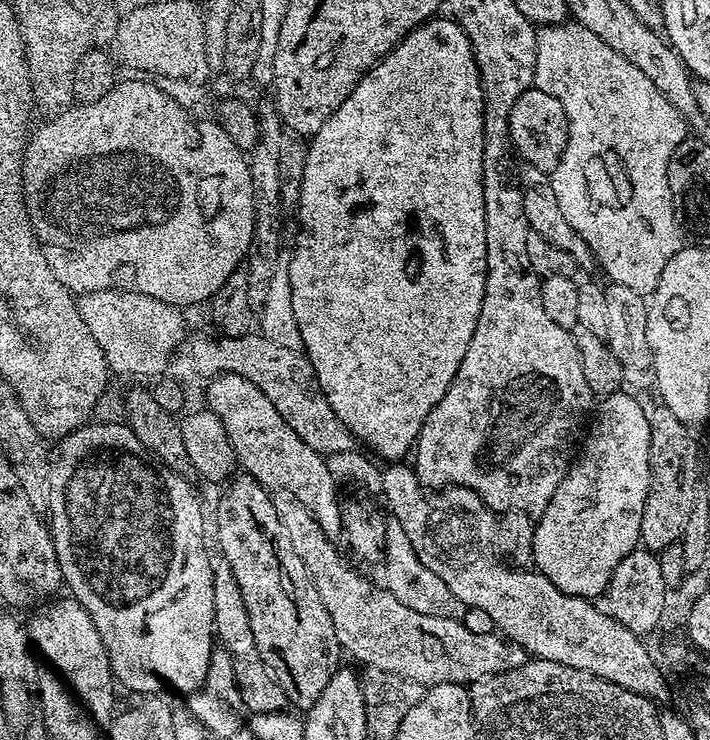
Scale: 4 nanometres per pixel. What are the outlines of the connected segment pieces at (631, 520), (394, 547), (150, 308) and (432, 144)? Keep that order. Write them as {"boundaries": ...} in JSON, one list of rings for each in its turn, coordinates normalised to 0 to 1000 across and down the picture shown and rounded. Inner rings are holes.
{"boundaries":[[[[875,527],[844,542],[845,553],[842,546],[814,615],[792,651],[786,651],[786,662],[780,662],[775,684],[769,684],[752,708],[754,772],[800,804],[849,807],[870,759],[876,759],[876,754],[901,735],[904,689],[915,651],[915,570],[910,551],[889,534],[894,535],[889,528]]],[[[556,700],[545,704],[539,768],[541,778],[546,782],[544,785],[546,800],[555,803],[555,808],[561,808],[577,824],[586,824],[592,830],[617,831],[621,835],[652,839],[656,826],[654,818],[639,808],[639,803],[634,803],[628,786],[623,786],[623,781],[617,781],[611,770],[601,768],[594,754],[589,754],[589,749],[583,746],[583,738],[577,735],[577,727],[572,727],[572,716],[566,716],[566,711]]],[[[162,392],[120,395],[107,412],[115,424],[115,435],[127,441],[127,451],[132,451],[132,462],[138,462],[159,504],[224,509],[248,469],[259,459],[259,427],[254,423],[258,420],[246,411],[235,411],[206,397]]],[[[610,24],[569,50],[566,58],[559,59],[535,85],[524,91],[507,107],[504,116],[499,116],[493,132],[487,132],[487,138],[482,138],[482,143],[476,143],[476,149],[470,149],[470,154],[465,154],[465,165],[459,165],[459,170],[454,170],[454,176],[448,176],[448,181],[438,185],[434,196],[434,212],[431,214],[431,235],[425,241],[425,257],[420,272],[424,314],[423,320],[417,324],[417,336],[410,336],[408,341],[411,349],[408,354],[408,399],[414,407],[414,430],[420,435],[420,446],[425,446],[427,477],[442,495],[454,532],[459,532],[459,543],[465,543],[470,559],[476,559],[479,569],[490,577],[514,607],[523,608],[541,624],[568,623],[569,615],[573,611],[576,615],[582,609],[606,554],[611,554],[611,549],[617,549],[617,543],[623,543],[634,516],[639,516],[639,505],[645,505],[645,495],[651,495],[651,484],[656,484],[656,472],[662,469],[662,457],[668,457],[668,446],[673,441],[673,424],[679,419],[679,403],[685,392],[685,289],[682,288],[682,270],[679,268],[680,241],[673,236],[673,228],[680,223],[680,122],[676,115],[675,92],[669,84],[669,73],[665,72],[662,51],[658,50],[642,27],[637,24],[620,26]]]]}

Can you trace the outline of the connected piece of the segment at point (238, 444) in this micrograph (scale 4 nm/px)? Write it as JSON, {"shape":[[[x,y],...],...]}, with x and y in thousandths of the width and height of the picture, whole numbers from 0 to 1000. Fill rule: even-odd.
{"shape":[[[327,503],[306,507],[300,514],[304,515],[293,524],[290,551],[307,564],[313,576],[318,576],[337,631],[373,659],[394,659],[389,662],[425,678],[425,684],[442,695],[442,705],[454,711],[458,722],[477,726],[485,711],[482,674],[473,666],[476,655],[465,641],[461,620],[437,608],[437,603],[431,603],[431,597],[425,597],[425,592],[403,576],[403,565],[386,554],[386,543],[380,543],[380,538],[375,538],[372,528],[358,522],[358,516]]]}

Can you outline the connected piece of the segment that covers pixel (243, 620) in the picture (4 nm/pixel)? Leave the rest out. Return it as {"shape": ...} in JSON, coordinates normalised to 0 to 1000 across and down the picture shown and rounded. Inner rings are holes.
{"shape":[[[306,761],[299,769],[301,786],[301,846],[308,874],[324,884],[324,895],[330,900],[330,916],[335,927],[335,946],[351,957],[351,964],[375,966],[393,962],[401,955],[400,935],[375,900],[369,884],[363,884],[363,868],[358,868],[358,851],[352,851],[352,830],[346,830],[346,814],[341,814],[341,797],[335,797],[335,786],[324,765]]]}

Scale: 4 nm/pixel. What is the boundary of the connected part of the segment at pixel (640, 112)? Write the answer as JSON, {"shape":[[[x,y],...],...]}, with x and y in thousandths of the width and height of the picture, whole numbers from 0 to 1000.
{"shape":[[[796,30],[765,34],[756,42],[755,51],[756,86],[752,116],[758,122],[769,122],[769,127],[780,127],[780,132],[786,132],[786,138],[792,138],[792,149],[797,149],[797,159],[800,161],[797,203],[792,208],[786,224],[775,234],[780,262],[786,266],[786,284],[794,281],[792,289],[797,295],[797,300],[803,300],[803,305],[808,305],[808,311],[814,311],[814,316],[823,323],[825,332],[831,332],[838,355],[851,361],[852,370],[858,373],[855,377],[861,382],[887,386],[887,392],[893,392],[900,400],[911,401],[927,386],[927,376],[932,376],[932,365],[938,365],[938,354],[944,354],[944,349],[949,349],[949,343],[955,343],[961,334],[961,326],[958,326],[961,309],[952,296],[952,285],[946,282],[946,264],[938,241],[938,230],[944,219],[944,208],[949,208],[949,197],[955,197],[955,192],[961,192],[970,182],[970,169],[966,166],[963,155],[924,120],[921,111],[915,111],[915,105],[910,105],[910,100],[904,100],[904,95],[899,95],[899,89],[886,84],[875,70],[866,70],[863,65],[854,62],[854,57],[848,57],[848,51],[842,51],[842,46],[825,41],[810,30]]]}

